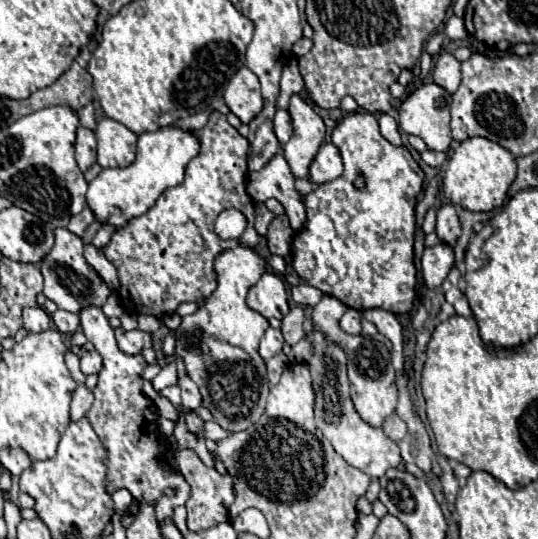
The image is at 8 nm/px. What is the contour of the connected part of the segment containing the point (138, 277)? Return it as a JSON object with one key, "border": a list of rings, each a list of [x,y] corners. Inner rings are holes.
{"border":[[[212,112],[206,126],[198,130],[196,134],[200,138],[200,154],[188,162],[184,182],[162,192],[156,204],[148,212],[144,212],[142,216],[130,218],[124,226],[120,226],[112,234],[112,240],[104,248],[100,248],[106,260],[110,260],[114,268],[118,270],[118,278],[120,278],[118,294],[122,298],[126,312],[130,314],[136,314],[136,316],[152,314],[156,318],[164,318],[164,316],[174,314],[176,308],[184,302],[196,302],[196,304],[202,302],[216,290],[216,274],[212,268],[214,258],[222,250],[236,248],[238,244],[256,246],[260,238],[258,232],[254,230],[254,202],[252,198],[248,198],[248,192],[246,192],[246,176],[248,176],[246,156],[248,156],[248,146],[250,146],[248,140],[240,136],[238,130],[232,128],[226,116],[220,112]],[[228,208],[240,210],[248,220],[248,226],[238,240],[222,240],[214,232],[214,222],[218,214]]]}

